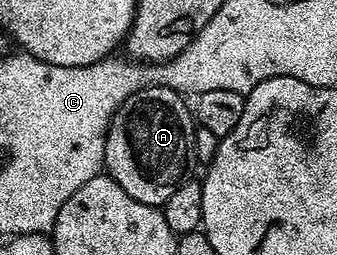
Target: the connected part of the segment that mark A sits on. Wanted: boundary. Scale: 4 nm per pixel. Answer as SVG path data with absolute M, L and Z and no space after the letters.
M143 88L138 90L114 114L110 122L104 147L104 168L130 198L163 206L166 198L185 179L188 159L194 156L194 116L184 105L185 97L169 88Z

